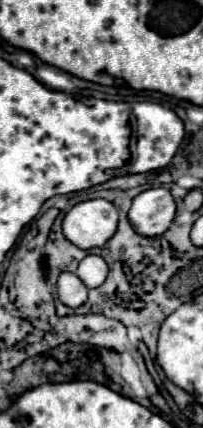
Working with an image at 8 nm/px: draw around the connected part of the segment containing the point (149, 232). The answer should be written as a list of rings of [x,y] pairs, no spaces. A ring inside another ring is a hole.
[[[150,188],[140,192],[128,210],[128,220],[140,236],[154,238],[164,234],[174,220],[176,204],[166,188]]]

